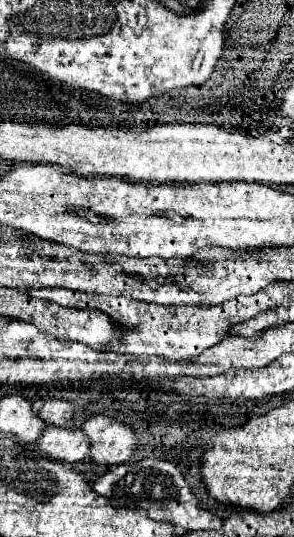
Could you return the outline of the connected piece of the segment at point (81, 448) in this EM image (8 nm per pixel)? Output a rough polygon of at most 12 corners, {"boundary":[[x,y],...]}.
{"boundary":[[46,426],[40,452],[56,462],[88,456],[80,430]]}

